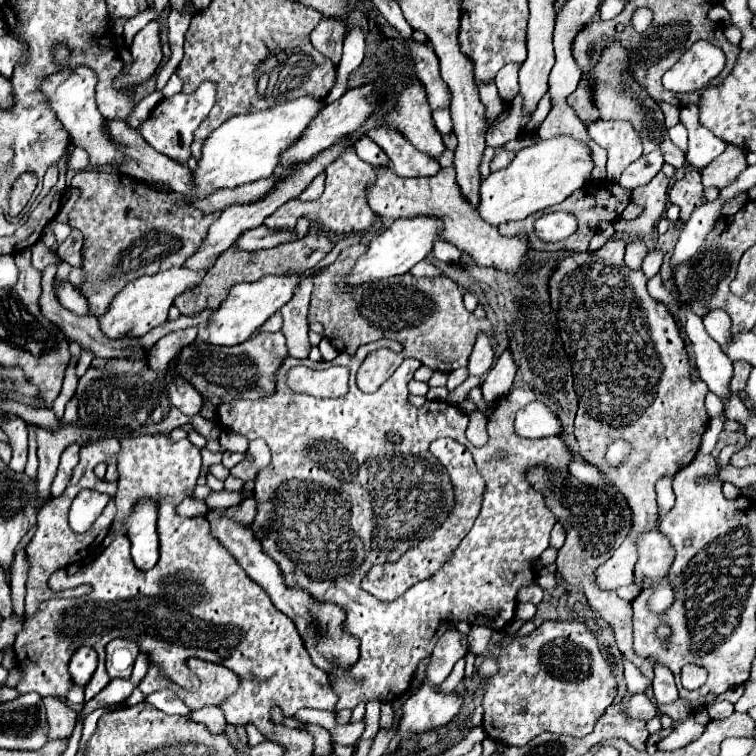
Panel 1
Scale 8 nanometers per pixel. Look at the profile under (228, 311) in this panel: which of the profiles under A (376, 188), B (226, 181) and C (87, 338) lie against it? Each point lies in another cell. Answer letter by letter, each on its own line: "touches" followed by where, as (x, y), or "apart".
A: apart
B: apart
C: touches (207, 319)

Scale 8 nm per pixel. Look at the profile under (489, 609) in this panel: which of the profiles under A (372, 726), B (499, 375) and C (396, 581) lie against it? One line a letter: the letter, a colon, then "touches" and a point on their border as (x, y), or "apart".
A: touches (375, 699)
B: touches (502, 395)
C: touches (439, 526)

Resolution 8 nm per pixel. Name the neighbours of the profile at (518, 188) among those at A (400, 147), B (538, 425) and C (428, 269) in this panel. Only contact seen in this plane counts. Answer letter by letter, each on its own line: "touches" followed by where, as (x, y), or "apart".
A: apart
B: apart
C: apart

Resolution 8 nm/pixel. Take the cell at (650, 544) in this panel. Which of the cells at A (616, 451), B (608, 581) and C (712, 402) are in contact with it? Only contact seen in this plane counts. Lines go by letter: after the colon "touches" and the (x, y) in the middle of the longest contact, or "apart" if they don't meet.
A: touches (625, 458)
B: touches (636, 556)
C: touches (705, 406)

